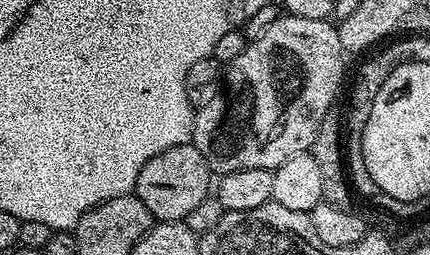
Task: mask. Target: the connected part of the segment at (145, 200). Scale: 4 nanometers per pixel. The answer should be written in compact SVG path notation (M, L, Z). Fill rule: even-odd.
M194 142L165 149L157 157L149 157L137 177L134 195L141 205L149 209L152 220L161 223L181 223L187 220L189 213L201 205L213 191L213 172L202 153L195 148Z

